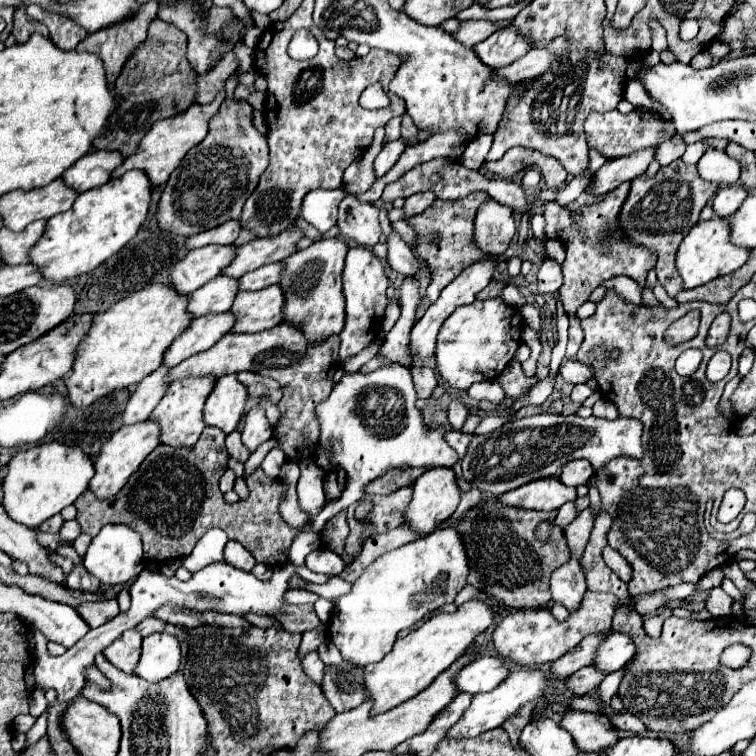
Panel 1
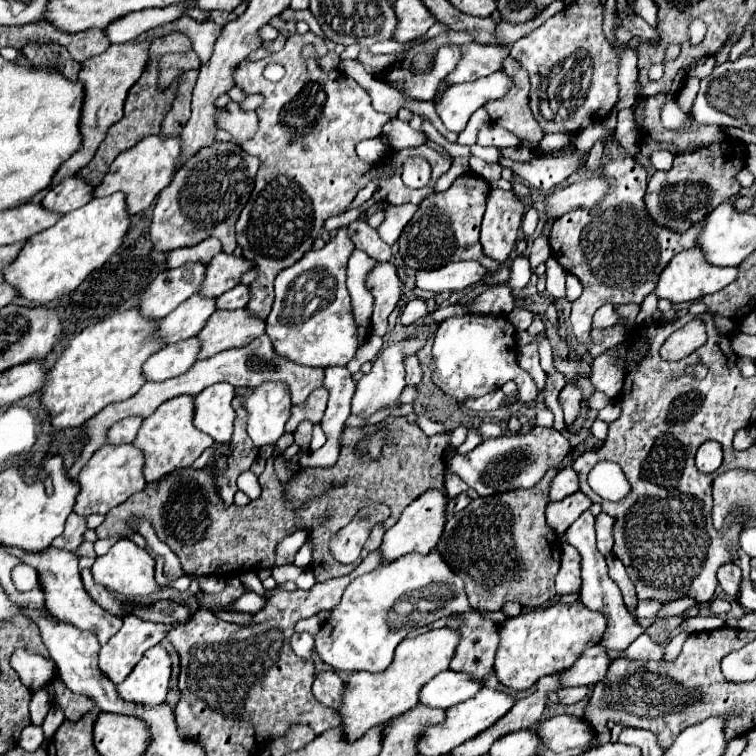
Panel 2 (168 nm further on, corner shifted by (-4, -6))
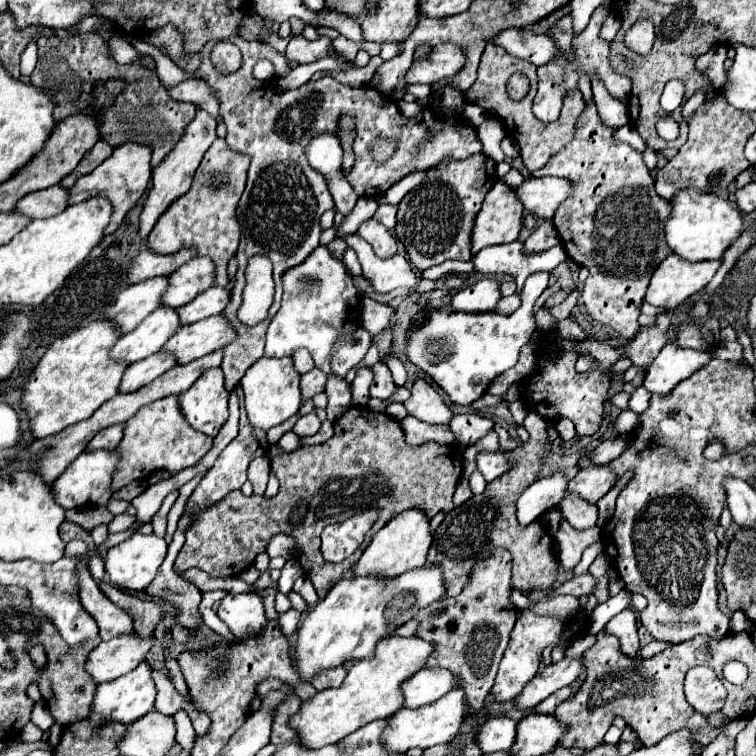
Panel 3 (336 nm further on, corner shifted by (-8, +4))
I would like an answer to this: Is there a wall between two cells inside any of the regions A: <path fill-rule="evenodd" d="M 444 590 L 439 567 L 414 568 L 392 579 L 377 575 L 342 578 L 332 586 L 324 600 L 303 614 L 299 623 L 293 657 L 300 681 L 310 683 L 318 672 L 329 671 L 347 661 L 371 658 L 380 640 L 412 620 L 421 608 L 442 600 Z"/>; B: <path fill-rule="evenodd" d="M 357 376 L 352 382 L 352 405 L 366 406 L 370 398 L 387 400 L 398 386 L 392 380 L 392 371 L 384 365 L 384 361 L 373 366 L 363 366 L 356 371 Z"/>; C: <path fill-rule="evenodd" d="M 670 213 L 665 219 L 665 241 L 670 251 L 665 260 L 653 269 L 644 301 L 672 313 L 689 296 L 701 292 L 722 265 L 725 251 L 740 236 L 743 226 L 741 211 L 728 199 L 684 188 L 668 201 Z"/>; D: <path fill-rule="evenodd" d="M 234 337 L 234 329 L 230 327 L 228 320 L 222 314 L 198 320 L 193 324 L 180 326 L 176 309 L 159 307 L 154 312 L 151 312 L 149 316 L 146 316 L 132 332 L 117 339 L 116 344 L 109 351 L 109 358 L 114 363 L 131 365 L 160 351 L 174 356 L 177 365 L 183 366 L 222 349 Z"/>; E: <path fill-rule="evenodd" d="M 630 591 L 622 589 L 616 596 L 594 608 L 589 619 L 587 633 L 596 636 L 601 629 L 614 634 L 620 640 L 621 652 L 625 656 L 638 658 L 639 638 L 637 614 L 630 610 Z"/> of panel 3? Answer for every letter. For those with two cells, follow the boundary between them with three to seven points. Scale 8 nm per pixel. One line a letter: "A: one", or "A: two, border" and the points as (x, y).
A: one
B: two, border (370, 367), (372, 372), (372, 380), (369, 387), (370, 397)
C: two, border (671, 254), (688, 261), (704, 259), (721, 260)
D: two, border (180, 326), (162, 344), (160, 350)
E: two, border (629, 610), (626, 609), (617, 613), (604, 628)

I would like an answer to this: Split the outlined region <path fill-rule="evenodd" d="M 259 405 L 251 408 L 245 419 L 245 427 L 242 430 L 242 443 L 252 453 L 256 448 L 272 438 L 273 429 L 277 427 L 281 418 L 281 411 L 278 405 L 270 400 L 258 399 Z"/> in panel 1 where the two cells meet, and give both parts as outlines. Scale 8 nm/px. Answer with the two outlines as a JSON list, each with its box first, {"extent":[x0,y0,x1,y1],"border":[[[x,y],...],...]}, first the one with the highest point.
[{"extent":[258,399,281,429],"border":[[[258,399],[259,405],[265,408],[266,416],[269,420],[269,424],[272,429],[277,427],[278,420],[281,418],[281,411],[278,408],[278,405],[274,405],[270,400]]]},{"extent":[242,405,273,453],"border":[[[260,405],[251,408],[245,419],[245,427],[242,430],[242,443],[252,453],[256,448],[272,438],[273,429],[269,424],[264,407]]]}]

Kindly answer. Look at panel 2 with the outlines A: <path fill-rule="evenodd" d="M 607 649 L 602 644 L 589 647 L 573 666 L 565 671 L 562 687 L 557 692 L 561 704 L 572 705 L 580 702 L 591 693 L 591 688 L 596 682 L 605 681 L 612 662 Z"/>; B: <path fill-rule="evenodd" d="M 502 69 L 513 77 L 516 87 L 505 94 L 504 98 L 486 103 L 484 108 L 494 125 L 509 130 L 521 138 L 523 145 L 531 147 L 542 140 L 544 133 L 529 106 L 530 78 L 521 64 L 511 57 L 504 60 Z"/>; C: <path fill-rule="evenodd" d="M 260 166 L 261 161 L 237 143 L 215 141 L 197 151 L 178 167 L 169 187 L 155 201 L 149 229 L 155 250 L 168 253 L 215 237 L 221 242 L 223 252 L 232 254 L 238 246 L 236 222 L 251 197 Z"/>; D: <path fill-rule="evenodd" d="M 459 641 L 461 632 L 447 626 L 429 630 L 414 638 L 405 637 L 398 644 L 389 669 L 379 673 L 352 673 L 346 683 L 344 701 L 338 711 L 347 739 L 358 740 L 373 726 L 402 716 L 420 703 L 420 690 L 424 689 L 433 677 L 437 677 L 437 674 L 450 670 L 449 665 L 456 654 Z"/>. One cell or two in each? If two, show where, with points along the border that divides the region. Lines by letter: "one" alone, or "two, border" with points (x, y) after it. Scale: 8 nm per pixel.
A: two, border (562, 687), (587, 685), (590, 688)
B: one
C: one
D: one

